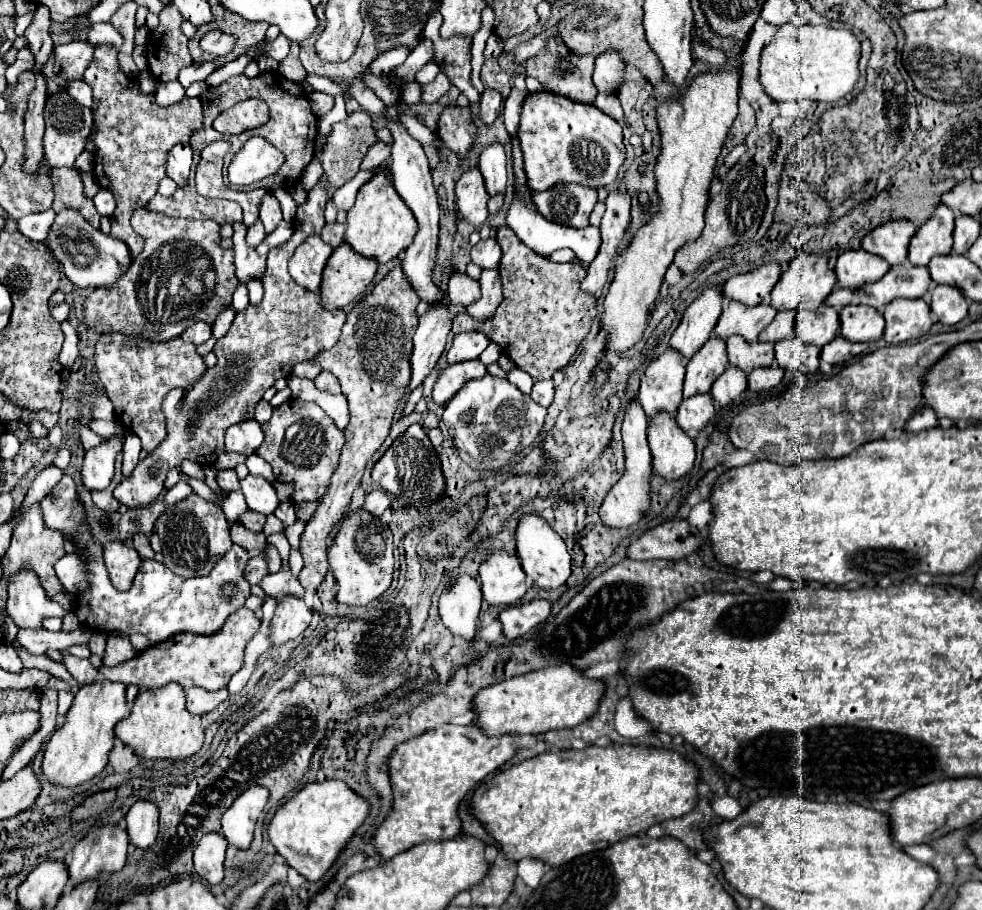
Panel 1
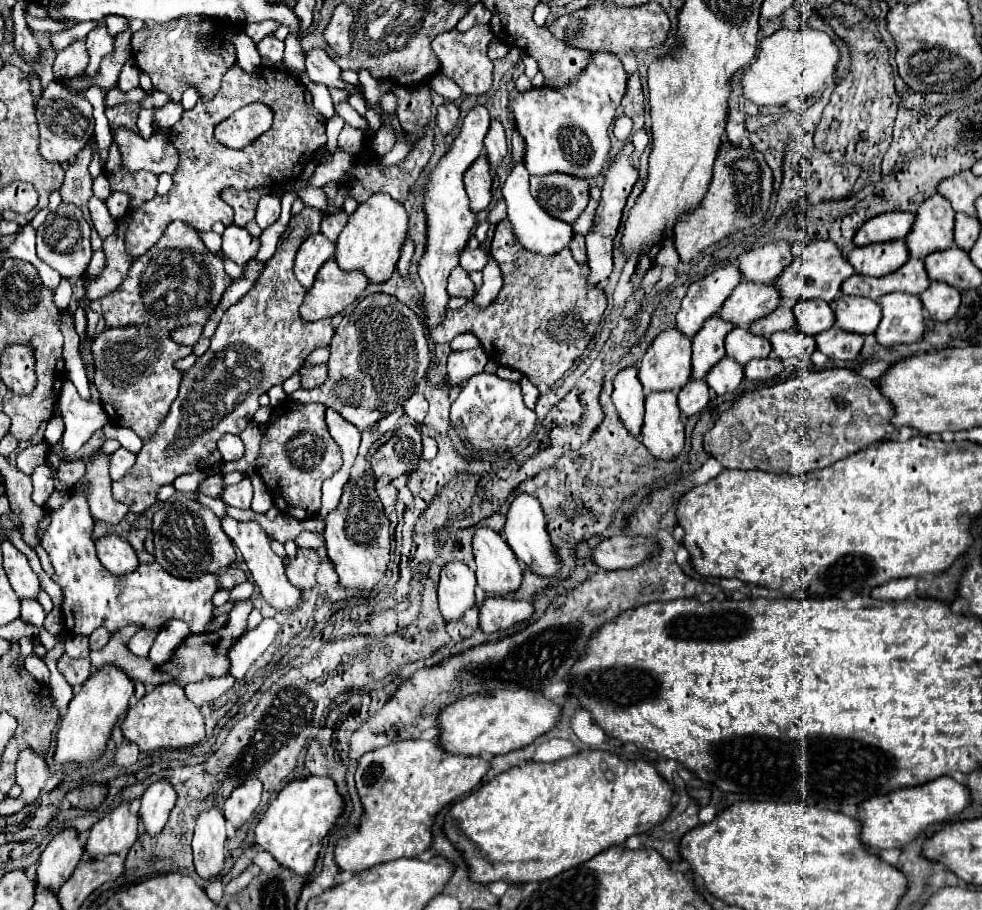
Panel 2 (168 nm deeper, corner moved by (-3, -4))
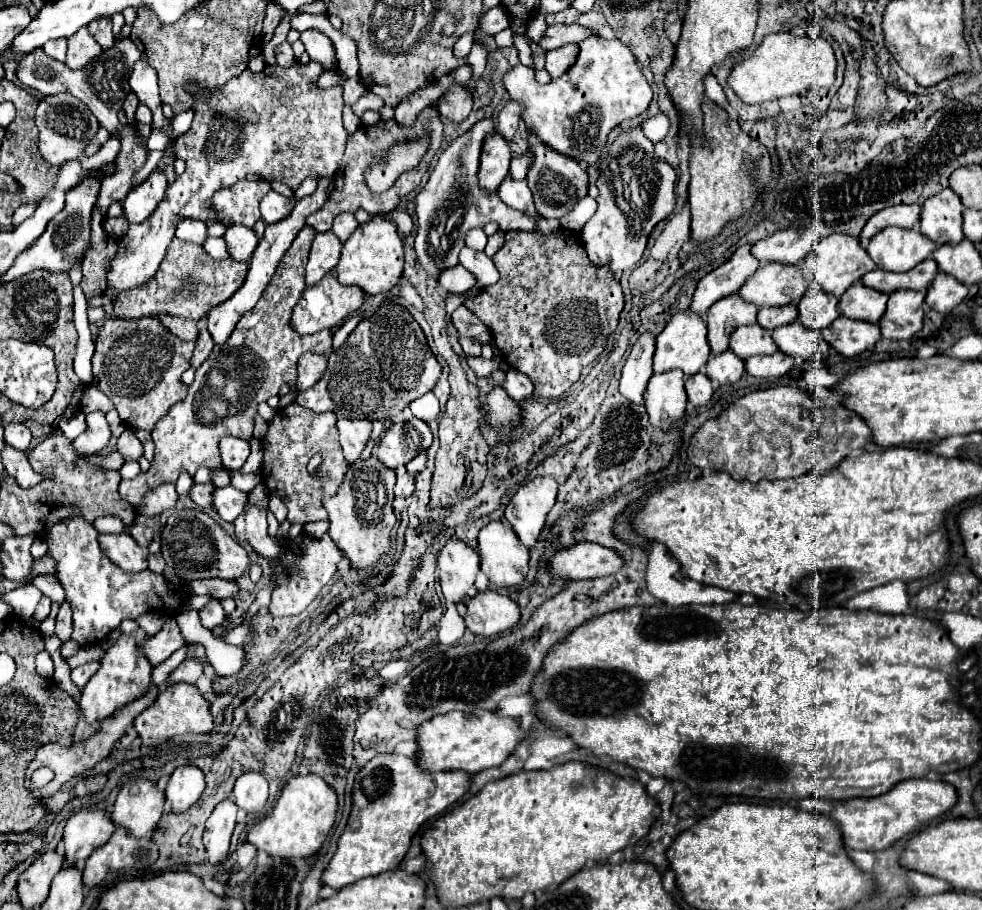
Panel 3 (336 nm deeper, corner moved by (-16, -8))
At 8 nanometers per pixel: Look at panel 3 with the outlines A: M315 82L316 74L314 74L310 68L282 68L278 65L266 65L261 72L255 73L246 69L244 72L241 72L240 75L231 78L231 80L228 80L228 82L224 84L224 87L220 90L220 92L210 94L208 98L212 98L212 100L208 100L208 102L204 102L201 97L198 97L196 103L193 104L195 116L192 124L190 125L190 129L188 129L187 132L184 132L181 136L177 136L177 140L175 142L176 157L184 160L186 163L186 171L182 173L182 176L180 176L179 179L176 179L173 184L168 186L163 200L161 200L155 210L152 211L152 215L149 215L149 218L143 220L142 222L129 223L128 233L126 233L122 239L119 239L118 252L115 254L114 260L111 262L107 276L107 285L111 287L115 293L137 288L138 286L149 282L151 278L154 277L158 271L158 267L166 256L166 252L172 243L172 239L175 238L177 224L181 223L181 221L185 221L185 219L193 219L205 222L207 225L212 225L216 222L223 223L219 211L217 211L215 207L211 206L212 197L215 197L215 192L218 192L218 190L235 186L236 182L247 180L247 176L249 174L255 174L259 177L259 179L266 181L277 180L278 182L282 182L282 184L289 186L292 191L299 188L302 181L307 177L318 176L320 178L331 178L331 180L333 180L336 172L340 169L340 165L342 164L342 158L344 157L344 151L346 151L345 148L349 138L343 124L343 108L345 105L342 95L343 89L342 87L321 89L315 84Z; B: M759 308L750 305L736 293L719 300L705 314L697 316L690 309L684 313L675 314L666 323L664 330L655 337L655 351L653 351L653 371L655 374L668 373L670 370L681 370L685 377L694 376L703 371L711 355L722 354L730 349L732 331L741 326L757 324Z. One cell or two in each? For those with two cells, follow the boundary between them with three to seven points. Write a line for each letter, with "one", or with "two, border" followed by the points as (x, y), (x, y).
A: one
B: two, border (704, 318), (706, 339), (711, 354)

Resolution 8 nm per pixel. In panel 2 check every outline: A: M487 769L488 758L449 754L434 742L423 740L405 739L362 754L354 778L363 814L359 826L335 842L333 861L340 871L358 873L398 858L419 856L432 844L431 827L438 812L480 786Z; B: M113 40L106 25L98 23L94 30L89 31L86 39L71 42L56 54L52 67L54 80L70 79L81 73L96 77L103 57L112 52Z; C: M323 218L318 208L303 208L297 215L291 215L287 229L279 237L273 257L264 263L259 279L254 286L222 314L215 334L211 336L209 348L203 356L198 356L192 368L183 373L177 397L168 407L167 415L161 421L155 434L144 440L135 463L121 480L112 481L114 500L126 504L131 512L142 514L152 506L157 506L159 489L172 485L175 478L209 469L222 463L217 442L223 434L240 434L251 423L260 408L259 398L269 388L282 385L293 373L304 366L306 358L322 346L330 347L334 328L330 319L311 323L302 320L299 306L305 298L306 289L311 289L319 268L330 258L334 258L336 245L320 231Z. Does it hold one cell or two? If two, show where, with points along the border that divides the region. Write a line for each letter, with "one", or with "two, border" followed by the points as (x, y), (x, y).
A: one
B: two, border (86, 39), (85, 46), (88, 61), (84, 72)
C: two, border (320, 231), (311, 233), (300, 244), (294, 257), (294, 276), (305, 289)

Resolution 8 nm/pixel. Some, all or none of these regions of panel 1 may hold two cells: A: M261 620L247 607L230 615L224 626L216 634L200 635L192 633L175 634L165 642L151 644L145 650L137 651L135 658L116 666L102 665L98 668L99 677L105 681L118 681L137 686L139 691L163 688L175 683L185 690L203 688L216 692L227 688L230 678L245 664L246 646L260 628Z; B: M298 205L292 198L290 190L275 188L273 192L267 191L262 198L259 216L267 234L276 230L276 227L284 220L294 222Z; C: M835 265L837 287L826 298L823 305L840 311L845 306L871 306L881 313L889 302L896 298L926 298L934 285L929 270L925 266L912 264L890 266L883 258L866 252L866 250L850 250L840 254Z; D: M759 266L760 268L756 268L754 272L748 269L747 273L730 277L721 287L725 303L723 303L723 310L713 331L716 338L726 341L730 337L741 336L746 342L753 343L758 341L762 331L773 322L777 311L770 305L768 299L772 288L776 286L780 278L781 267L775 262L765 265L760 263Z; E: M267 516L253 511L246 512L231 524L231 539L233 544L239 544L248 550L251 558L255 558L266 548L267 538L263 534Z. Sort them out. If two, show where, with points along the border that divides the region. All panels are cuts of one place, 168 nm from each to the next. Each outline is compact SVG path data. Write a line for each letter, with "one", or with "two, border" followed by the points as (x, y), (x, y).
A: one
B: two, border (272, 192), (279, 203), (284, 219)
C: two, border (891, 266), (882, 277), (869, 284), (861, 285), (855, 289), (837, 287)
D: two, border (725, 302), (734, 300), (750, 306), (767, 302)
E: two, border (238, 523), (242, 523), (252, 531), (262, 533)

